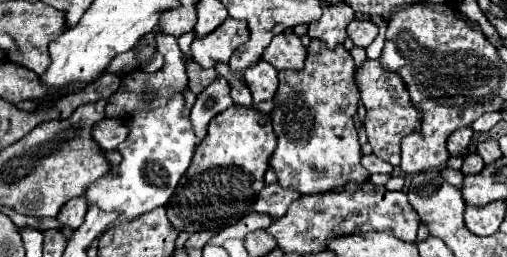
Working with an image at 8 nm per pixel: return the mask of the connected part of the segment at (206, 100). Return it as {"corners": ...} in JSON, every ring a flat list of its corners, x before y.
{"corners":[[217,78,205,92,201,92,201,96,197,96,195,106,191,108,191,124,197,136,195,144,205,138,211,118,227,110,231,104,233,100,229,96,229,84,225,78]]}

